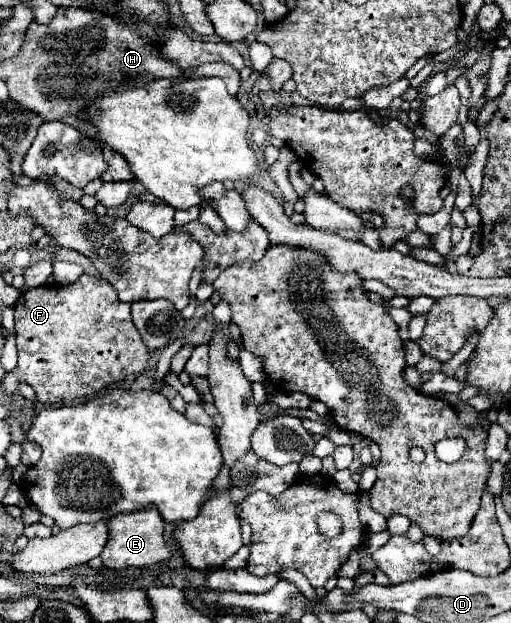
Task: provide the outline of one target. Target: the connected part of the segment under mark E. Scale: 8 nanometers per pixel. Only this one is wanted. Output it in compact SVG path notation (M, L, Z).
M156 507L138 509L132 513L116 515L108 521L108 543L100 553L104 567L124 569L124 567L144 567L168 561L172 557L172 547L164 541L164 519L158 515Z

